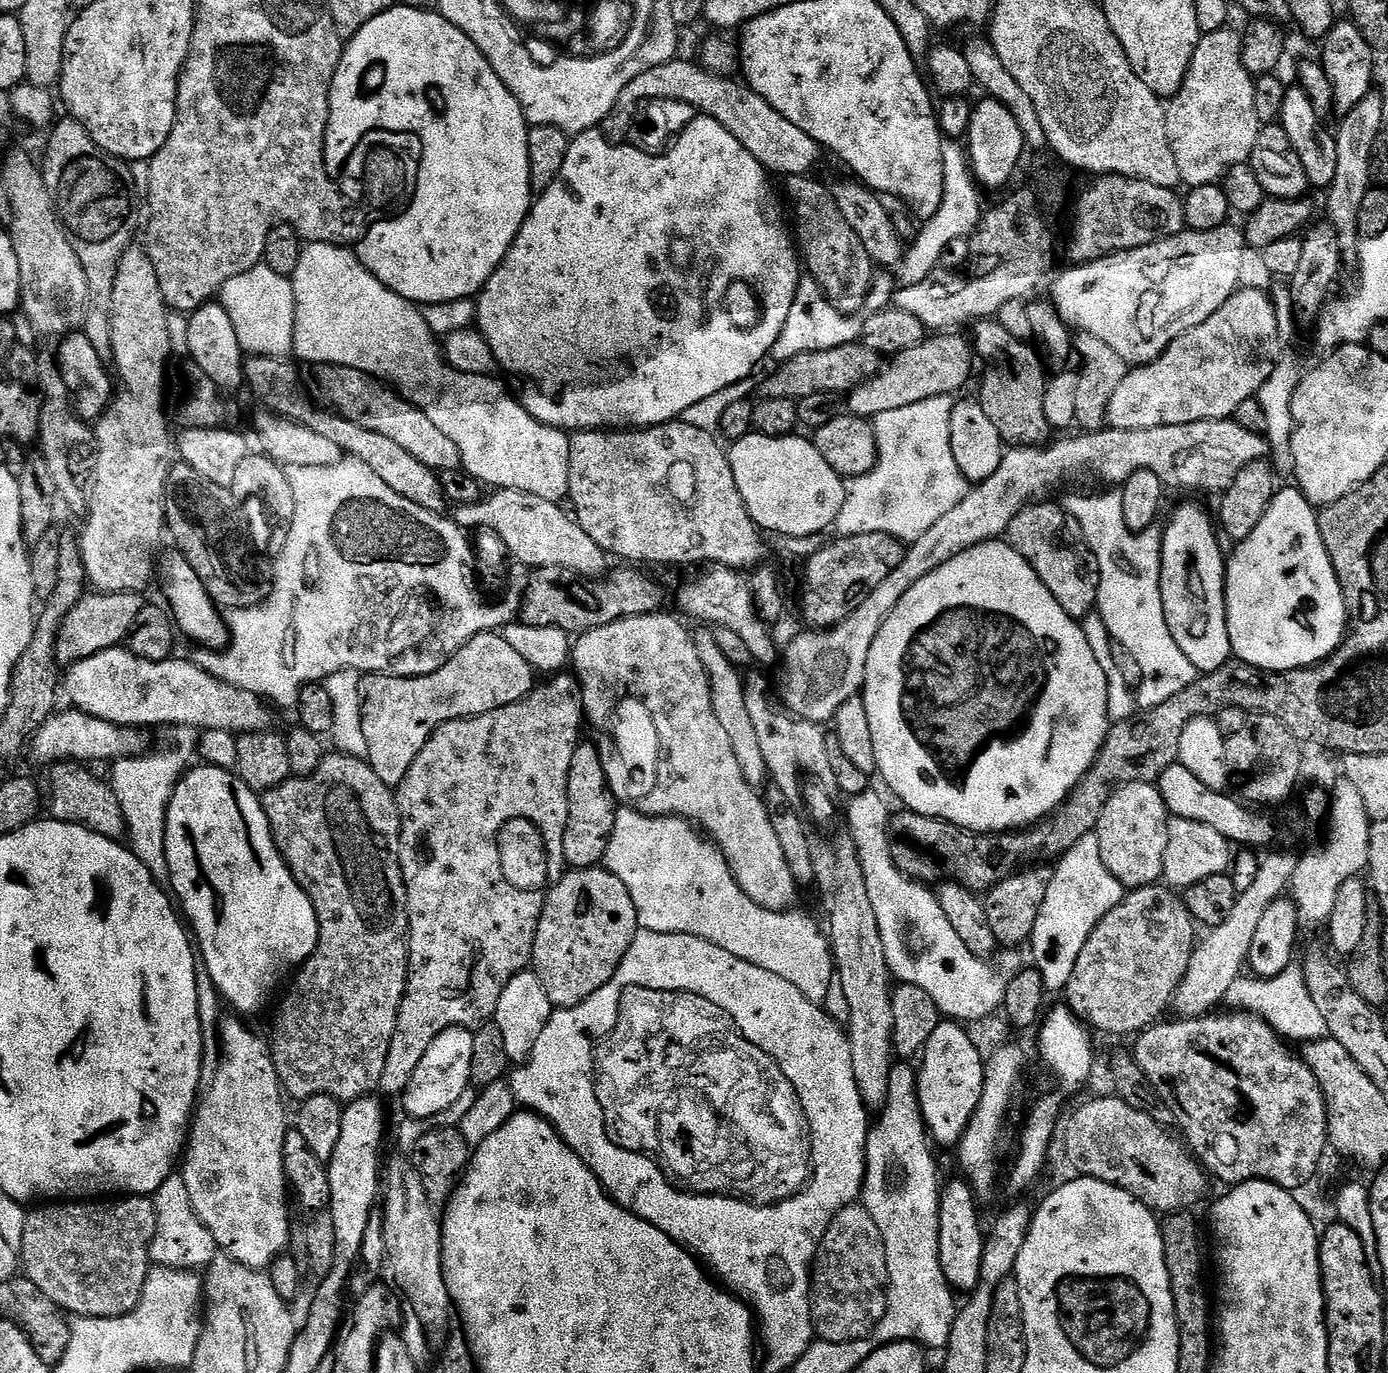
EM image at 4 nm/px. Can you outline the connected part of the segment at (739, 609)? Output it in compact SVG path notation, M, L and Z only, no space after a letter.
M713 567L705 576L700 576L697 580L692 580L676 596L676 604L680 607L679 615L693 616L696 620L701 620L704 624L710 624L715 628L729 628L737 632L742 638L747 650L752 655L756 664L777 663L778 648L768 637L769 629L756 612L752 603L752 586L747 579L743 580L739 571L731 568Z

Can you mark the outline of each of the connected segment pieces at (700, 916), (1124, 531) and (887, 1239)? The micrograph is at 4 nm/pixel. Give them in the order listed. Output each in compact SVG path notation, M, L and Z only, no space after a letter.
M676 818L671 821L672 832L660 822L641 822L617 819L608 849L603 858L607 871L626 888L634 902L639 927L645 933L665 938L689 938L712 944L734 958L758 966L797 988L811 1004L823 1005L828 991L834 988L834 965L829 937L821 933L796 910L771 912L760 908L738 886L728 863L719 848L705 838L689 821Z
M1088 496L1085 500L1076 500L1072 504L1072 512L1070 508L1070 516L1073 521L1074 519L1080 523L1080 528L1084 531L1084 536L1086 539L1092 543L1092 552L1096 555L1096 564L1100 567L1100 589L1095 589L1094 592L1094 600L1098 605L1098 612L1100 608L1100 616L1098 615L1098 620L1101 625L1104 626L1105 630L1109 633L1112 640L1115 641L1117 645L1120 644L1122 647L1128 651L1128 656L1130 659L1136 663L1136 668L1138 671L1144 675L1144 685L1141 686L1140 690L1138 688L1138 700L1141 705L1145 704L1145 709L1151 710L1157 708L1158 706L1162 706L1168 700L1173 700L1174 697L1179 692L1185 692L1191 684L1195 684L1198 679L1198 669L1190 662L1190 658L1186 658L1186 654L1182 651L1182 649L1178 646L1178 642L1174 642L1174 634L1172 630L1166 626L1166 618L1164 617L1164 603L1162 602L1162 594L1160 593L1160 549L1159 547L1153 546L1152 549L1148 552L1148 557L1145 558L1144 564L1140 560L1136 560L1135 552L1135 544L1137 537L1133 535L1133 533L1128 531L1128 527L1126 526L1126 522L1124 521L1124 509L1120 507L1117 497L1112 496Z
M906 1062L893 1065L888 1072L886 1102L876 1126L869 1129L865 1152L864 1184L861 1188L861 1205L869 1212L883 1238L886 1254L887 1285L884 1303L886 1310L877 1321L872 1334L879 1345L917 1340L923 1347L945 1349L956 1321L958 1305L953 1289L943 1276L939 1262L939 1206L942 1179L928 1146L925 1126L917 1096L917 1071Z

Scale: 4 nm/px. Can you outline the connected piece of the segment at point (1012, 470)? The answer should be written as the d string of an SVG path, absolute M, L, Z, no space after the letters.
M1229 418L1165 428L1085 431L1080 436L1058 441L1053 448L1009 449L994 475L973 487L976 489L971 489L962 503L948 511L926 534L911 541L900 564L889 571L882 585L871 592L862 606L835 628L822 633L808 630L805 636L796 636L789 642L788 649L782 652L784 681L780 684L780 696L784 699L783 707L797 720L815 726L831 725L839 708L861 691L870 646L874 646L878 630L905 596L906 590L958 553L995 541L992 539L1013 525L1030 498L1046 491L1050 484L1074 470L1106 468L1109 482L1116 486L1123 485L1136 472L1152 472L1168 490L1185 488L1188 492L1227 492L1242 470L1264 460L1270 452L1267 439L1259 431L1251 432L1236 422Z

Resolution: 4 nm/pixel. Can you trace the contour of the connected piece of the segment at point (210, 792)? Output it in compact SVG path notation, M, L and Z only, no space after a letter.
M200 766L197 772L191 772L176 785L164 819L168 880L175 903L194 937L203 971L208 971L213 986L234 1011L252 1016L271 998L288 971L299 969L315 954L320 941L318 914L274 842L261 797L238 786L231 775L219 768Z

